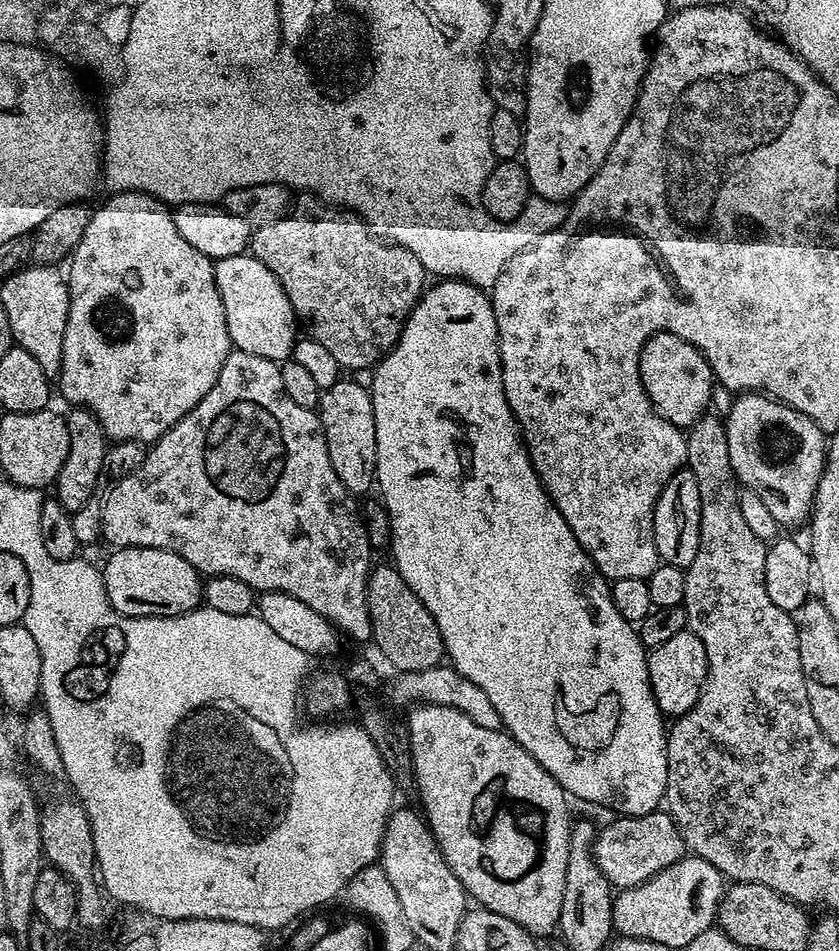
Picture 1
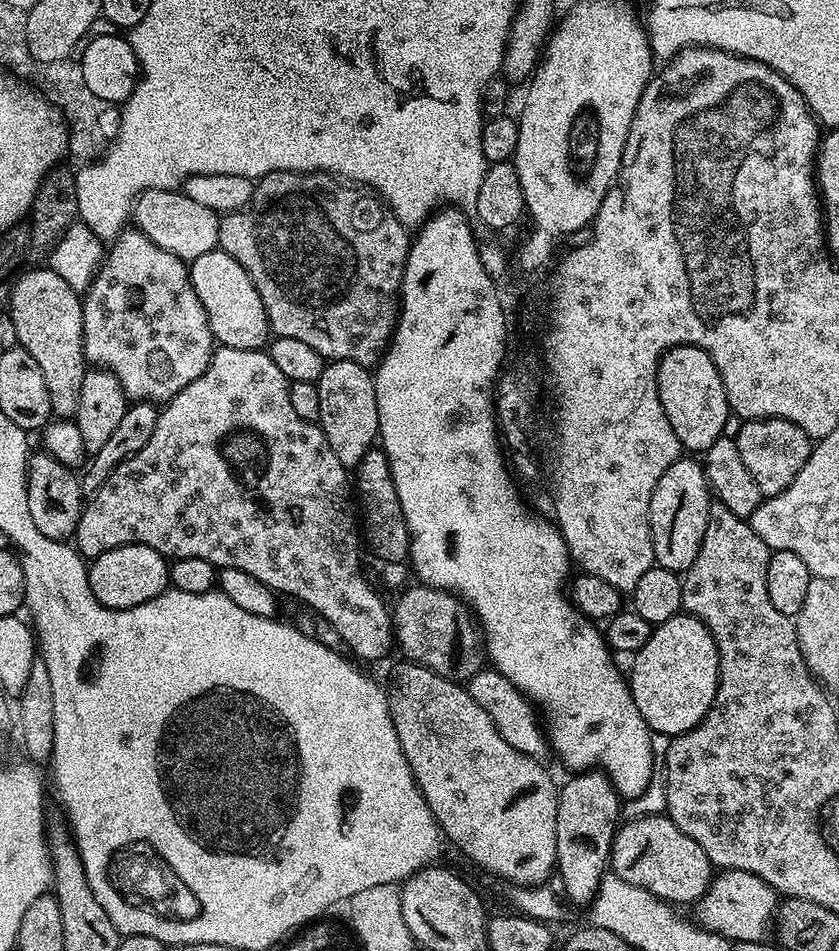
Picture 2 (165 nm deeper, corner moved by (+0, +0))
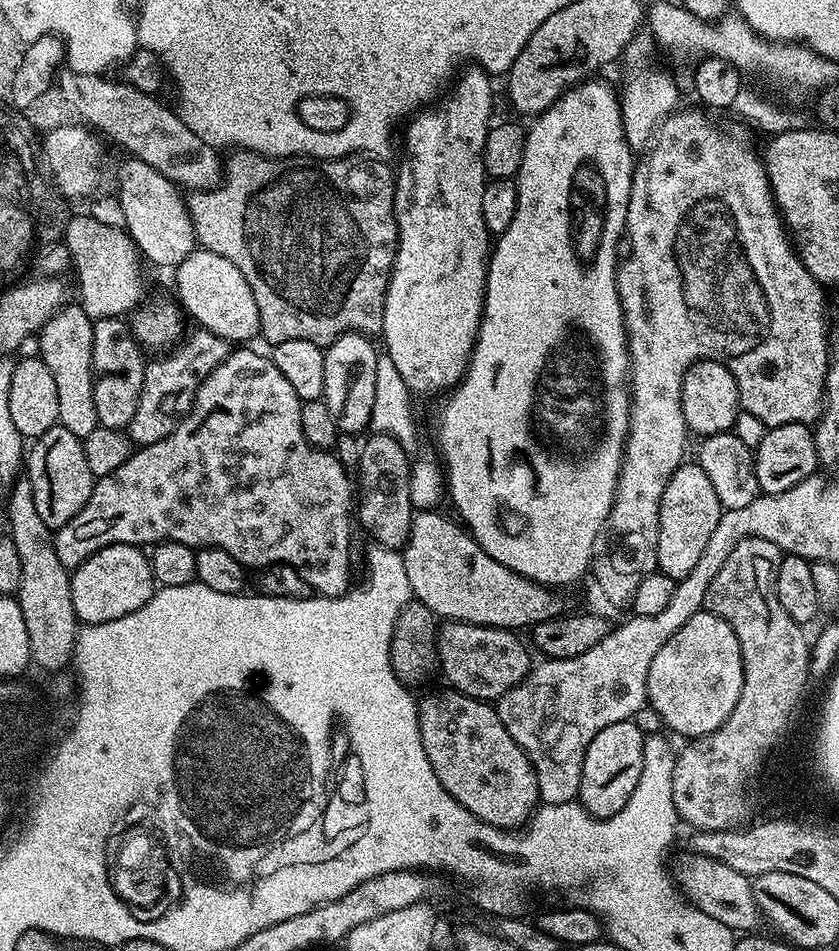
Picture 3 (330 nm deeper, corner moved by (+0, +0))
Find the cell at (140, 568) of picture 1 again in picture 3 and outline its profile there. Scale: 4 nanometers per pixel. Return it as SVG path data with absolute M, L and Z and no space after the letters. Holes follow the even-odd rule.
M115 544L98 550L79 564L71 577L72 601L81 625L101 624L134 614L134 610L150 602L158 587L149 553L135 544Z

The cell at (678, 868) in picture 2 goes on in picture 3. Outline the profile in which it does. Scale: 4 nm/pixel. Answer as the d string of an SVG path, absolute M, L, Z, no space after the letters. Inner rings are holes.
M693 855L691 859L692 862L684 863L679 874L676 874L679 887L688 897L689 903L710 915L710 918L721 921L733 932L755 931L755 927L762 922L762 913L756 904L755 887L751 877L709 856Z

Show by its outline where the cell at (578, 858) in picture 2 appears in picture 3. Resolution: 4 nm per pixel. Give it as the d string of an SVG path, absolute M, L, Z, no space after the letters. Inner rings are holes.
M635 719L619 720L594 734L590 746L586 746L586 754L582 762L582 778L580 779L580 805L591 816L606 817L618 814L626 802L630 802L630 794L634 794L634 786L638 786L638 778L642 775L644 755L642 746L646 735L636 725Z

